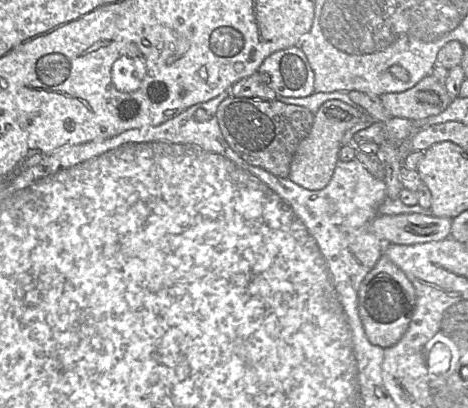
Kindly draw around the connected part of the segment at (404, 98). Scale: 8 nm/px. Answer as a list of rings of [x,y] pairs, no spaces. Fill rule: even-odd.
[[[432,75],[424,77],[414,87],[400,93],[379,96],[391,117],[421,120],[438,115],[452,102],[445,84],[439,83]]]

